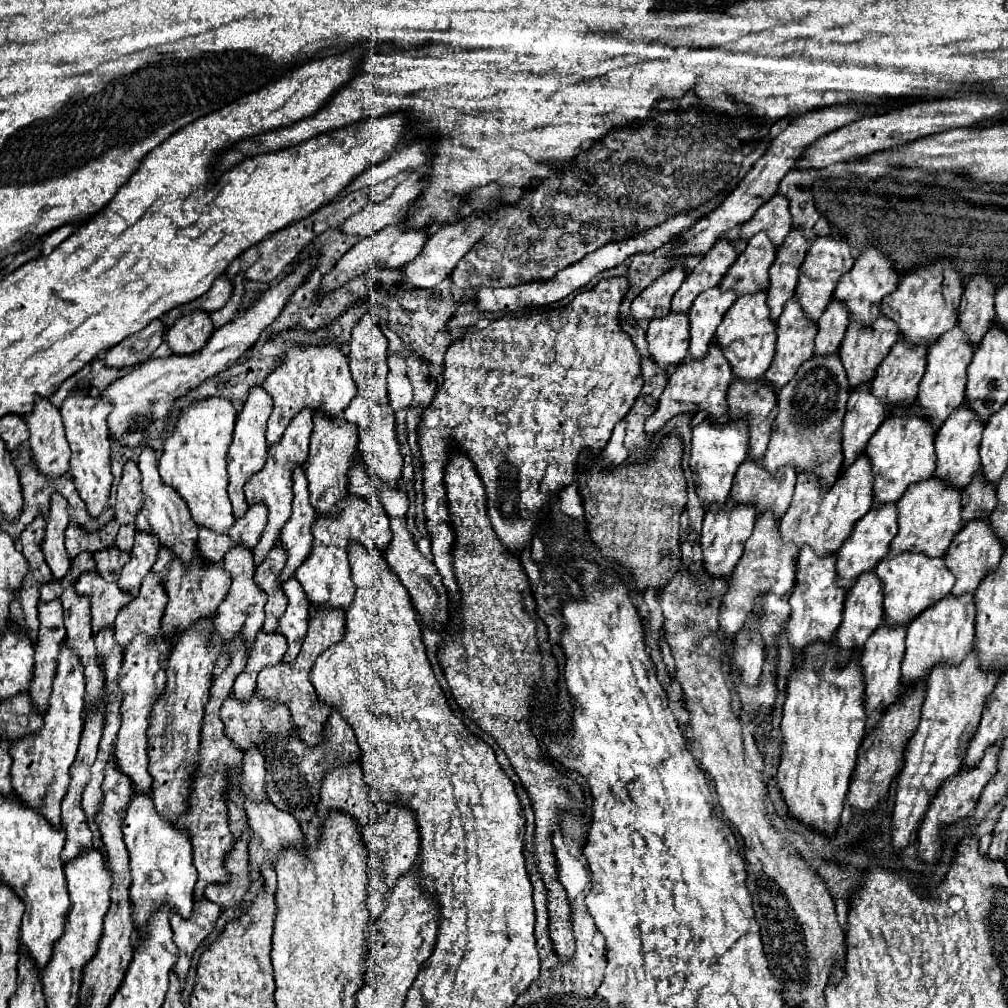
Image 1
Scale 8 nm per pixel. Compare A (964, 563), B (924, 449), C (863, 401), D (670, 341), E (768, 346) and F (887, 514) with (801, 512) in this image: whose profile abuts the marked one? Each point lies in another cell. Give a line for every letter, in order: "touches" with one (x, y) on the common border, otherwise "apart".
A: apart
B: touches (872, 478)
C: touches (854, 461)
D: apart
E: apart
F: touches (852, 531)

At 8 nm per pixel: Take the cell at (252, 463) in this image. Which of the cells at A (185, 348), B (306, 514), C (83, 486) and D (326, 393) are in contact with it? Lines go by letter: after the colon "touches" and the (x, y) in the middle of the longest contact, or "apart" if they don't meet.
A: apart
B: apart
C: apart
D: touches (269, 416)

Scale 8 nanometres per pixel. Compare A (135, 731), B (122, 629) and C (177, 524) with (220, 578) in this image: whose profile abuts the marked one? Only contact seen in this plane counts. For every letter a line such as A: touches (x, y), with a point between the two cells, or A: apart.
A: touches (167, 636)
B: touches (166, 596)
C: touches (177, 556)

